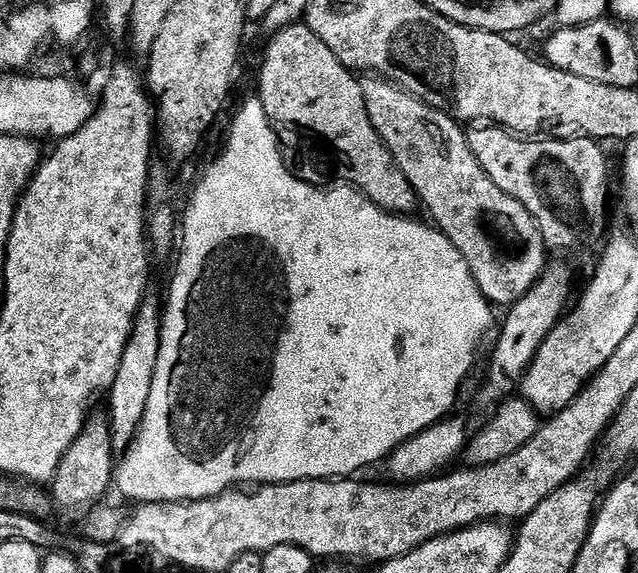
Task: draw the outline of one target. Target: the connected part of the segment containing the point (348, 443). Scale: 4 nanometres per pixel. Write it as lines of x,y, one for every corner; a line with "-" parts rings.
257,97
247,99
239,107
239,112
231,119
231,128
227,131
227,140
223,143
223,152
208,165
191,195
191,204
187,207
187,216
181,219
181,246
177,251
179,264
175,267
175,276
171,279
171,296
165,299
165,310
163,312
163,332
161,333
161,349
157,353
157,369
153,373
153,389
149,389
149,403
145,405
145,417
141,421
139,431
135,434
135,440
131,443
128,451
118,462
113,476
114,482
119,483
167,483
164,487
156,489
149,495
153,503
196,503
202,499
211,499
214,495
222,495
224,491
238,488
240,485
266,485
269,483
292,483
302,479
342,479
344,477
355,477
366,467
374,463
382,464
403,443
420,435
425,429
429,429
440,419
448,418
459,399
459,390
467,379
467,374
475,367
475,358
479,355
479,346
483,338
491,331
492,304
481,293
477,281
473,281
473,273
469,269
469,261
461,257
461,249
445,237
445,233
430,222
418,223
418,218
405,215
390,215
381,210
373,201
369,201
360,191
353,187
342,185
332,186
324,189
314,183
306,183
299,178
289,166
284,152
279,146
279,139
275,136
275,130
265,117
261,101

